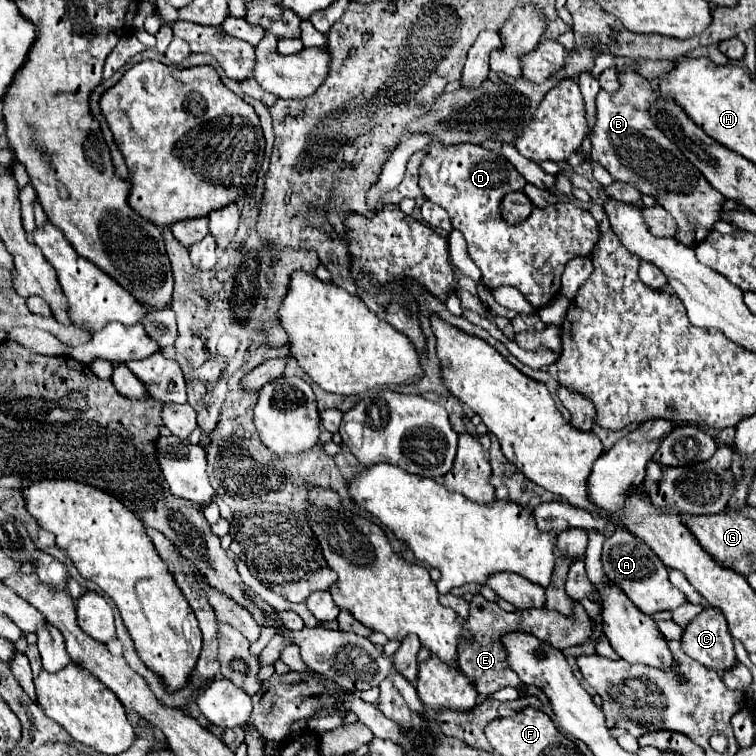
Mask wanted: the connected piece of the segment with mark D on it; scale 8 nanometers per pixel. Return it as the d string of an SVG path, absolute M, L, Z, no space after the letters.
M462 143L454 147L428 147L428 153L420 167L420 189L424 197L444 207L450 215L452 227L462 231L468 243L468 253L476 267L482 271L482 283L488 289L502 285L516 287L534 307L544 307L560 293L560 277L566 263L574 257L590 257L594 253L594 247L600 239L600 229L590 211L586 211L584 207L576 207L572 203L554 203L548 209L534 209L530 219L518 225L506 225L500 217L502 197L506 193L522 189L524 185L526 181L522 181L522 177L510 161L474 143Z

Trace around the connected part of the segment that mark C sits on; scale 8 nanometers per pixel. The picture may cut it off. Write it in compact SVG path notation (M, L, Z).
M706 607L702 615L684 629L680 645L688 657L718 673L726 673L738 663L726 619L712 607Z

